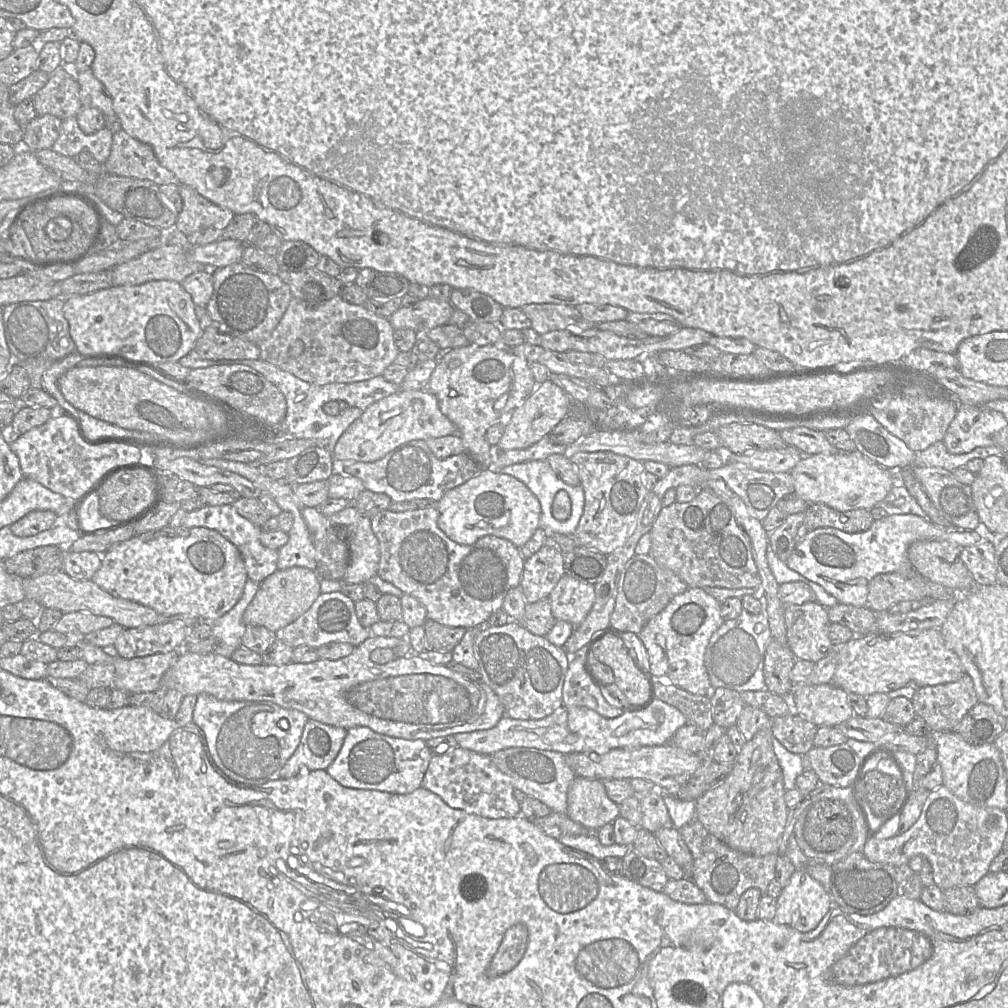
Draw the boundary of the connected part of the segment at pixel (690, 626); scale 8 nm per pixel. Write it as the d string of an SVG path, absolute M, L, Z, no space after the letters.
M689 587L673 597L637 634L647 649L650 672L658 681L674 684L695 695L710 697L712 686L704 656L711 636L723 622L721 603L703 588Z

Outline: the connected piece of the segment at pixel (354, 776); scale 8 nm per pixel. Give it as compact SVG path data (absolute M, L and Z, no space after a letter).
M358 726L347 729L339 754L325 772L345 788L405 795L422 788L432 756L424 740L391 737Z

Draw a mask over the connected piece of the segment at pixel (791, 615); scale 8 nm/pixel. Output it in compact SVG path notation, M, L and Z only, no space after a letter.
M818 602L785 606L784 621L787 645L796 659L816 663L826 657L832 647L832 643L828 635L831 622L828 618L827 609L824 606Z

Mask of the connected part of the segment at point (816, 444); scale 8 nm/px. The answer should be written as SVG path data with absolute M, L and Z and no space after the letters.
M798 426L779 431L787 445L796 447L803 455L836 454L840 452L825 437L824 432L805 426Z

